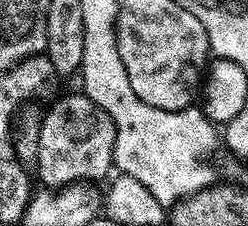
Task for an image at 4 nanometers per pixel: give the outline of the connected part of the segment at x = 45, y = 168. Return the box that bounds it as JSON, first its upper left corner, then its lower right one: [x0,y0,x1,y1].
[39,94,115,189]

